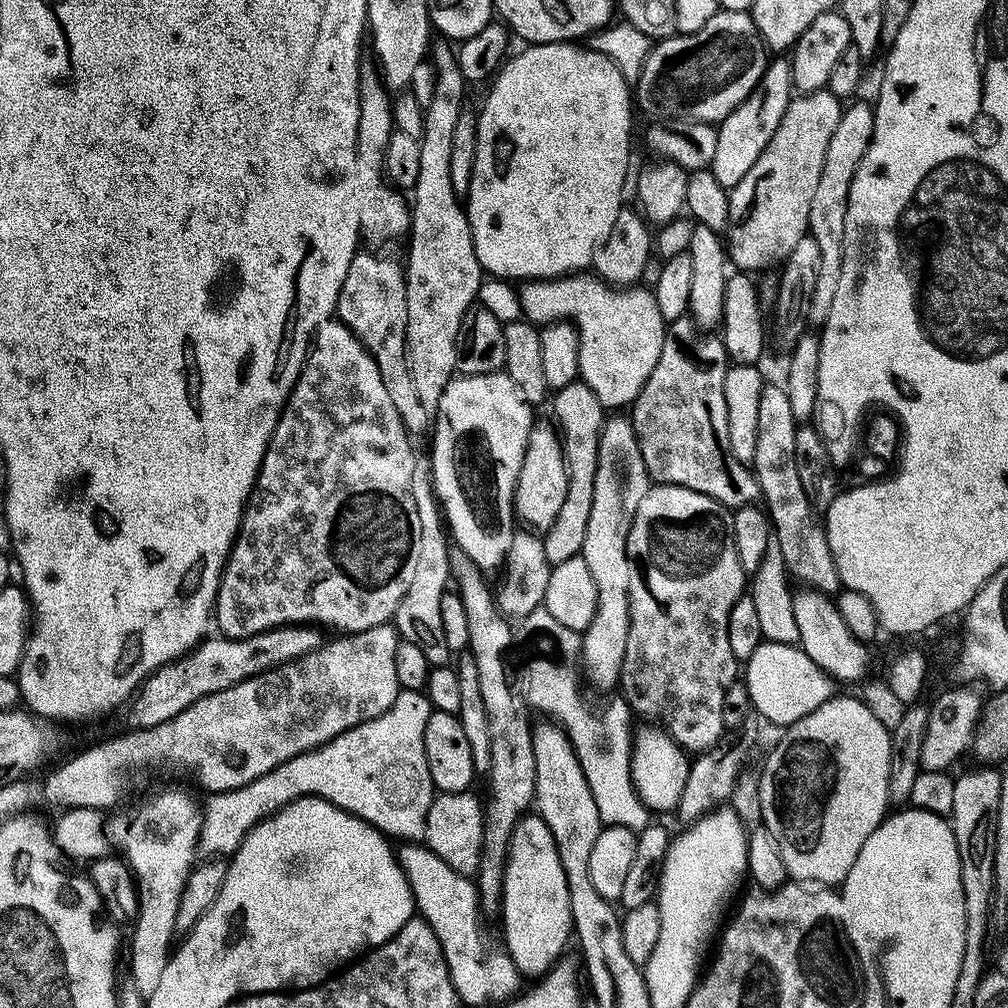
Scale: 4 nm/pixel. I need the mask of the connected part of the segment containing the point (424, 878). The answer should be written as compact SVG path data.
M404 842L398 848L398 863L412 887L414 908L438 934L454 990L458 990L465 1005L507 1002L521 991L522 977L507 951L491 952L484 928L480 925L482 905L480 893L473 881L458 870L446 866L438 854L420 842Z

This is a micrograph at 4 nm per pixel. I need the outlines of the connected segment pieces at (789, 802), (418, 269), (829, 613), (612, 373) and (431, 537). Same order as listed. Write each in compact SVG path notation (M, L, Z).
M836 694L824 705L818 706L810 714L806 714L801 720L794 721L783 729L784 737L772 748L772 753L768 756L768 761L764 764L764 773L760 776L760 816L763 826L772 835L773 842L776 843L788 871L788 876L796 882L811 882L816 886L836 886L846 878L850 866L854 866L854 858L858 858L858 850L874 834L874 830L884 820L890 808L888 799L888 787L890 786L890 742L892 733L884 724L863 704L860 700L855 700L852 696L841 696Z
M440 44L431 49L430 60L436 69L434 82L434 98L430 106L424 110L424 132L418 137L420 141L420 158L418 160L418 178L416 185L410 189L410 211L412 223L406 237L408 243L408 264L404 268L406 282L406 358L410 378L414 382L414 390L420 396L422 406L435 409L441 394L453 380L456 369L456 339L463 316L469 308L477 303L482 269L478 262L478 254L474 254L474 238L472 227L468 221L468 213L462 203L462 197L454 190L454 182L450 182L450 149L454 139L454 126L462 111L460 103L464 100L466 81L455 51Z
M801 587L793 595L793 610L798 624L799 647L806 655L817 663L817 666L841 684L856 684L868 676L868 648L865 641L854 638L850 634L846 622L842 622L842 614L838 614L836 601L831 595L814 592L810 588Z
M581 270L550 280L530 280L519 285L521 313L536 326L571 322L578 334L579 379L608 410L631 405L642 390L650 370L662 354L665 320L651 287L613 287L596 274Z
M417 463L412 489L414 502L418 505L418 523L422 530L422 538L418 538L418 563L414 578L406 590L406 598L398 602L394 627L401 640L416 643L421 648L429 665L444 666L450 659L446 638L442 634L442 594L449 591L452 574L450 537L436 499L436 489L432 486L432 474L427 463Z

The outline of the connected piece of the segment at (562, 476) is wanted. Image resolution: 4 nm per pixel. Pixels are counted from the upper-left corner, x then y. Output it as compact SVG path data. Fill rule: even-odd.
M536 422L532 425L526 442L524 461L518 474L514 505L514 512L519 523L521 520L524 523L521 525L540 534L547 532L554 518L558 518L558 510L562 510L562 502L566 498L568 485L568 467L564 461L564 446L560 442L560 433L551 423L548 424Z

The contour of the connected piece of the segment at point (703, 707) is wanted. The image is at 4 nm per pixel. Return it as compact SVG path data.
M657 484L649 487L646 498L642 498L626 542L630 562L630 634L618 692L624 695L623 703L644 719L641 721L658 721L659 727L689 754L706 751L725 733L722 701L728 687L738 680L728 623L734 602L745 595L746 573L742 562L738 562L738 546L734 546L732 513L733 509L706 494L698 494L698 490Z

